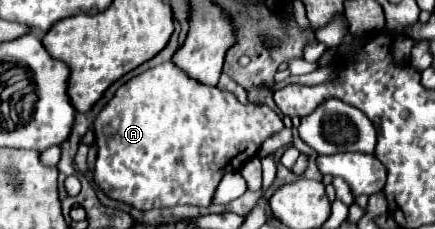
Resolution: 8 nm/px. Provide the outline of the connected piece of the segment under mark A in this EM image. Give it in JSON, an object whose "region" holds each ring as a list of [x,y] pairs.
{"region":[[[164,62],[152,70],[146,70],[144,74],[132,78],[130,82],[122,84],[114,98],[100,110],[100,114],[96,116],[94,120],[94,134],[96,134],[96,144],[98,144],[98,156],[96,156],[96,164],[94,164],[94,180],[96,184],[114,200],[120,200],[120,202],[126,202],[138,210],[150,210],[150,208],[172,208],[172,206],[180,206],[180,204],[194,204],[194,206],[210,206],[212,204],[212,194],[214,194],[214,188],[218,186],[220,178],[226,174],[226,172],[236,172],[242,168],[242,164],[256,156],[258,148],[262,146],[262,142],[284,130],[284,122],[282,118],[270,110],[268,106],[256,106],[256,104],[242,104],[232,92],[228,90],[218,90],[218,86],[208,86],[208,84],[202,84],[194,78],[190,78],[184,70],[180,70],[178,66],[174,66],[172,62]]]}

